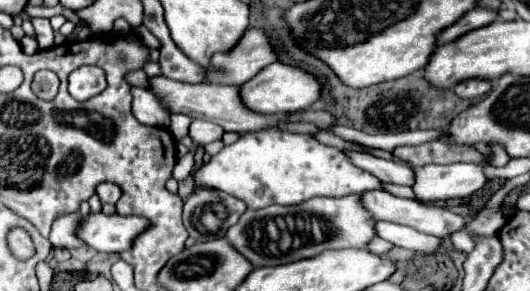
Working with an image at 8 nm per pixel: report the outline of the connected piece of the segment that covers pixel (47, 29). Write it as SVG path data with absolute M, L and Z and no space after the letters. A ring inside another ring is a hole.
M36 17L36 19L32 19L32 25L34 25L34 29L36 29L40 49L50 49L50 47L54 47L54 31L52 31L48 19Z

